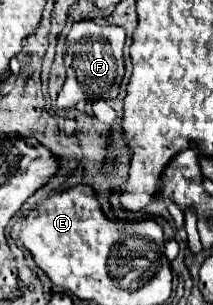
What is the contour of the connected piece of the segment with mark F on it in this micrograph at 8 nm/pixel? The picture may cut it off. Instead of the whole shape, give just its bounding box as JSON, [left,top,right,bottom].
[57,21,125,109]

